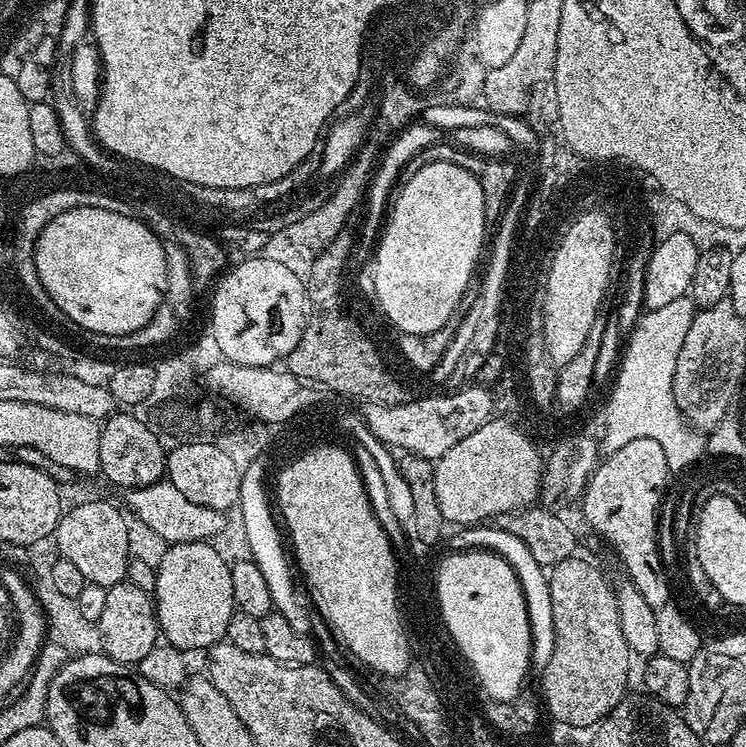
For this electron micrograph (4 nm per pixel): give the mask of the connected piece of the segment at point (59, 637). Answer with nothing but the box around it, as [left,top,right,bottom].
[2,536,103,657]

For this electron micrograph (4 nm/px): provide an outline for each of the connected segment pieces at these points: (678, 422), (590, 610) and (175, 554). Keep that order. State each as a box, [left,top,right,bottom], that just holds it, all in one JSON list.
[[602,298,697,467],[542,555,634,728],[154,540,237,654]]

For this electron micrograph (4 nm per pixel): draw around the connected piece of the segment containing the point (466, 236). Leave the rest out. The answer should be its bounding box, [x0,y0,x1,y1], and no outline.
[374,162,484,336]

